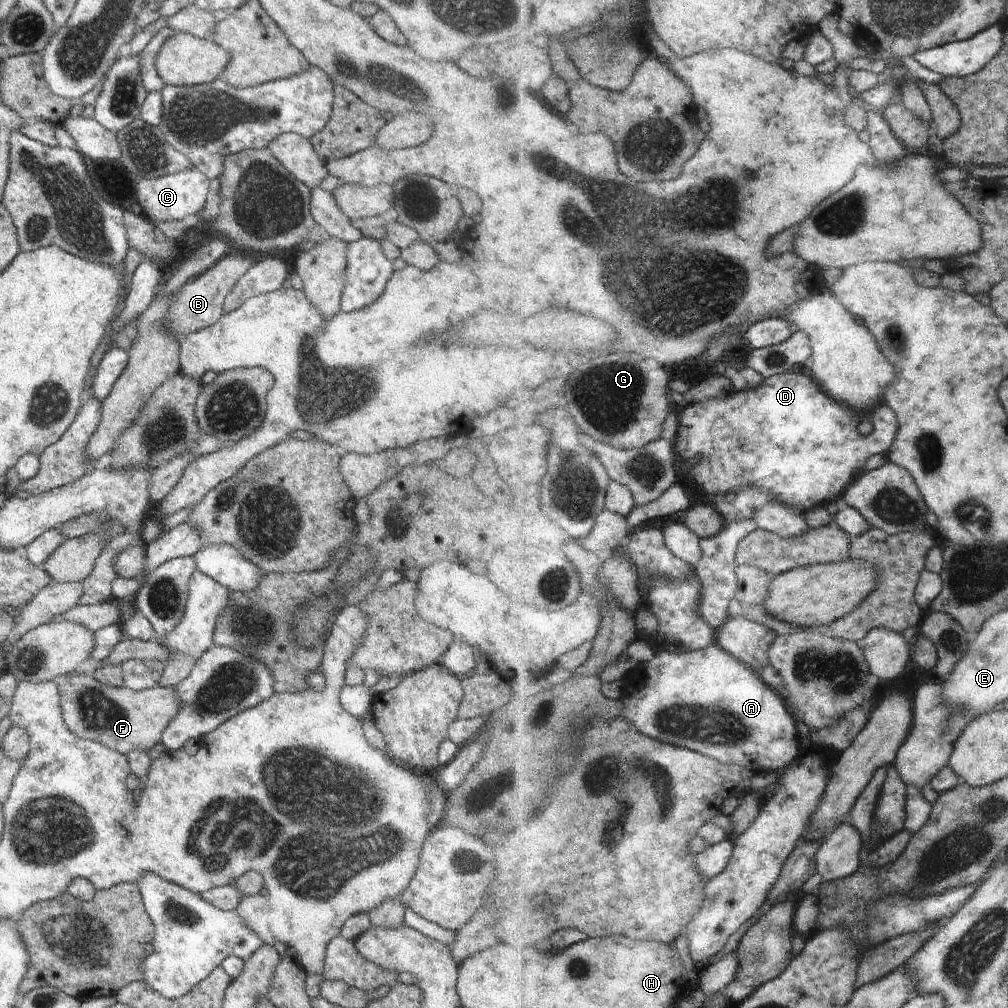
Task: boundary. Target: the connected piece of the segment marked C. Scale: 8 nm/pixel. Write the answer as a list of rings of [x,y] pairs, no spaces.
[[[195,167],[178,173],[172,173],[164,177],[143,179],[136,184],[138,204],[142,207],[142,215],[153,223],[182,220],[187,216],[198,215],[204,208],[210,180]]]

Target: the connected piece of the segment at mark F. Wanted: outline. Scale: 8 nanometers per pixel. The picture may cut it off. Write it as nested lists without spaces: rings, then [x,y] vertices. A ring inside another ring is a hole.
[[[69,674],[58,681],[57,690],[61,699],[63,724],[78,739],[95,741],[122,755],[140,750],[148,752],[156,744],[161,743],[162,732],[171,724],[179,712],[179,697],[172,687],[153,687],[142,691],[134,691],[127,687],[108,687],[97,682],[91,674]]]

